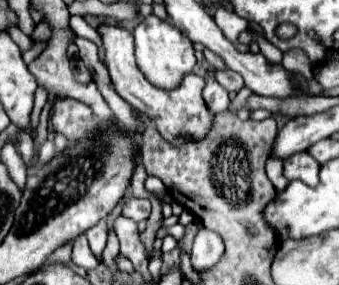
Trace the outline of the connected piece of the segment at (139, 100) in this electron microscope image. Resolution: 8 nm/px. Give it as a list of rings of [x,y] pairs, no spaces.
[[[100,26],[98,32],[106,46],[106,66],[108,66],[116,92],[128,104],[132,104],[140,114],[144,114],[150,122],[154,122],[154,126],[158,128],[162,138],[166,142],[172,142],[172,146],[176,146],[182,140],[200,142],[200,138],[204,138],[204,134],[208,134],[208,130],[212,128],[212,122],[214,122],[214,114],[204,104],[204,96],[202,96],[204,78],[198,74],[188,74],[188,78],[184,78],[180,88],[160,90],[154,84],[150,84],[146,80],[146,76],[140,72],[136,58],[134,58],[132,34],[128,30],[118,28],[118,26]]]

